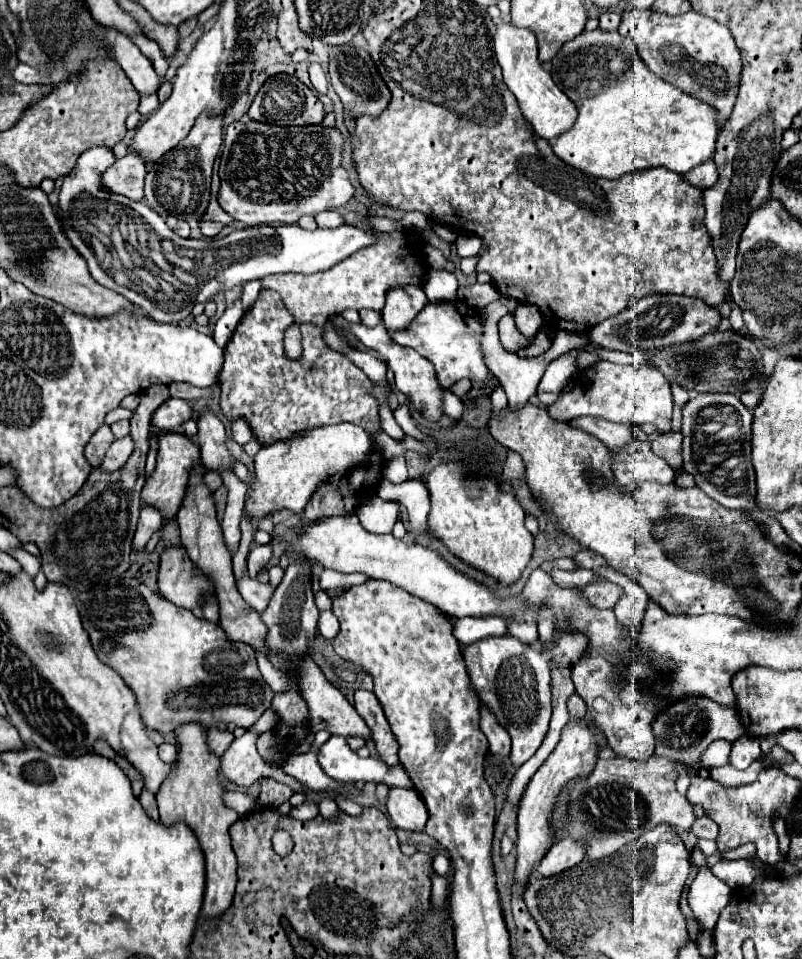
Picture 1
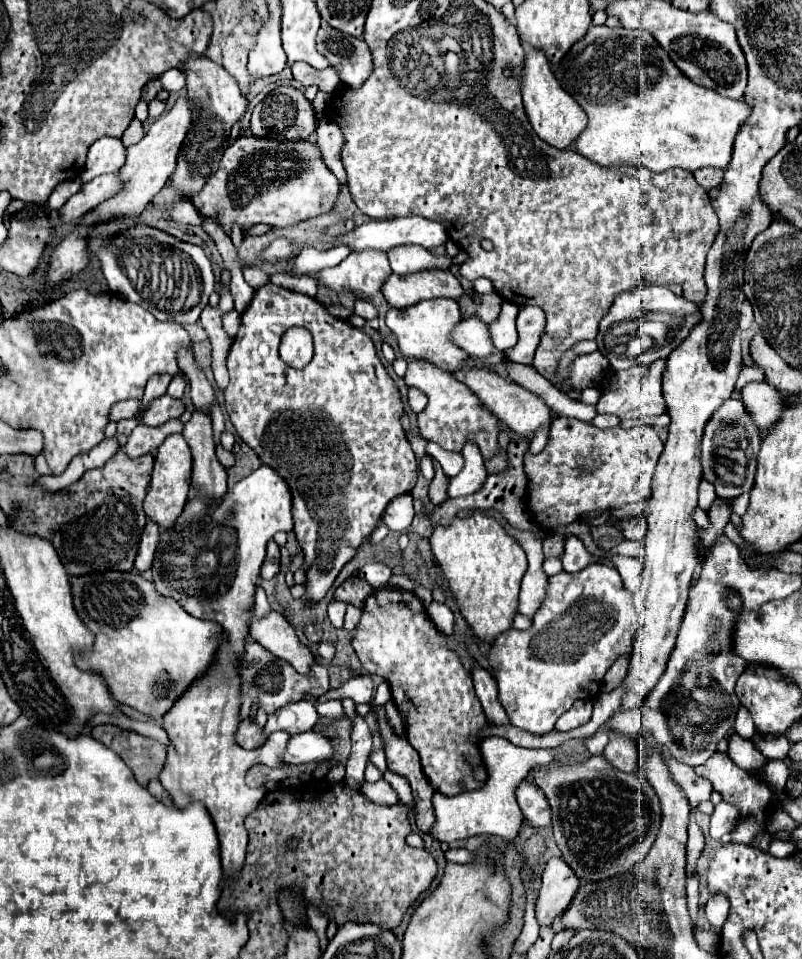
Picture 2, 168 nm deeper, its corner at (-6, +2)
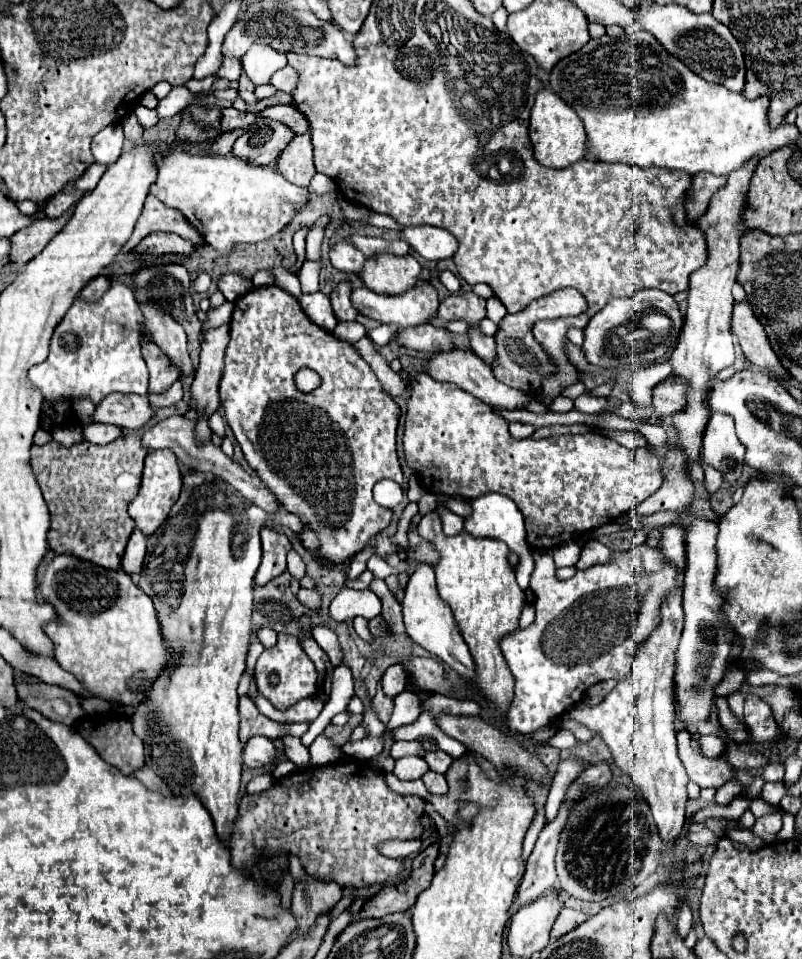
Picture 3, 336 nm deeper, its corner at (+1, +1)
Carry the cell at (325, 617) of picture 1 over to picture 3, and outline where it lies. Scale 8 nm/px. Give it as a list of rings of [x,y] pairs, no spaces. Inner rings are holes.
[[[342,588],[338,596],[330,602],[330,618],[336,622],[346,622],[354,616],[364,616],[366,620],[372,620],[382,610],[380,598],[372,590],[352,590]]]

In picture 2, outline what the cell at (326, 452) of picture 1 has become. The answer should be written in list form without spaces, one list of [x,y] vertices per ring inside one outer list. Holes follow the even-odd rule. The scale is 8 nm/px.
[[[261,465],[257,471],[253,471],[243,481],[235,483],[233,489],[227,489],[223,499],[215,499],[213,495],[191,491],[183,513],[177,517],[177,523],[173,523],[169,529],[161,531],[159,547],[153,561],[153,585],[157,593],[175,599],[189,615],[197,619],[209,619],[217,621],[225,629],[225,645],[217,651],[213,669],[205,673],[205,677],[199,677],[185,693],[177,699],[177,703],[161,717],[163,729],[169,735],[167,745],[167,759],[159,773],[159,781],[163,787],[171,793],[173,805],[185,807],[193,801],[205,803],[209,809],[213,823],[219,833],[221,841],[221,863],[225,877],[237,873],[243,867],[245,861],[245,847],[247,847],[247,829],[243,825],[245,817],[259,805],[265,797],[267,789],[250,789],[245,785],[245,773],[261,763],[267,767],[281,767],[279,753],[285,749],[285,743],[289,735],[285,731],[272,733],[261,749],[241,749],[233,741],[233,733],[239,725],[239,713],[241,713],[241,687],[237,669],[245,655],[245,641],[249,635],[249,619],[251,609],[255,605],[255,589],[259,571],[265,559],[265,545],[277,531],[291,531],[293,529],[293,515],[291,515],[291,493],[287,483],[267,465]]]

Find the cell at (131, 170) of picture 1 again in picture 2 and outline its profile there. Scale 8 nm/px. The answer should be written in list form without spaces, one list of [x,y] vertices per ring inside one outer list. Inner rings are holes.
[[[107,173],[107,175],[99,175],[93,181],[85,183],[81,187],[81,191],[77,195],[73,195],[61,209],[59,209],[59,217],[63,219],[63,223],[73,223],[75,219],[79,219],[81,215],[85,215],[89,209],[97,207],[99,203],[103,203],[105,199],[113,197],[117,191],[121,189],[121,181],[119,181],[119,173]]]

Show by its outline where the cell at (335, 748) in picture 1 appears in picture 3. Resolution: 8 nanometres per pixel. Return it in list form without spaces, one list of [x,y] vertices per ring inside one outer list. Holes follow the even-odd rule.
[[[256,736],[246,742],[242,760],[246,768],[262,768],[262,766],[274,764],[278,760],[278,748],[270,738]]]

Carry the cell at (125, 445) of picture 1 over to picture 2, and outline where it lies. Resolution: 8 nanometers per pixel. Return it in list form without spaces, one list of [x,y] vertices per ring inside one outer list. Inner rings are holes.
[[[171,419],[159,427],[149,427],[149,425],[143,425],[139,423],[133,433],[129,435],[127,439],[127,445],[125,445],[125,451],[129,457],[139,457],[139,455],[145,455],[145,453],[151,453],[153,449],[157,449],[169,435],[173,433],[181,433],[183,429],[183,423],[179,419]]]

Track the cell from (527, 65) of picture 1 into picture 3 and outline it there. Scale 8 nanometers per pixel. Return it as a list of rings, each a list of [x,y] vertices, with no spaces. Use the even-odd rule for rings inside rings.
[[[540,88],[536,92],[536,100],[530,110],[530,140],[534,146],[536,160],[548,168],[570,166],[582,160],[586,154],[586,132],[582,120],[578,118],[574,108],[562,102],[562,98],[548,88]]]

